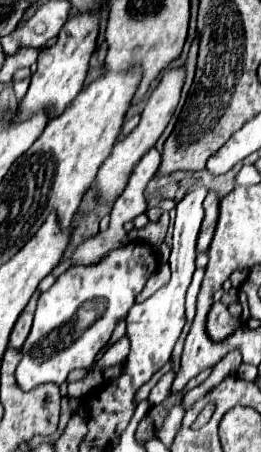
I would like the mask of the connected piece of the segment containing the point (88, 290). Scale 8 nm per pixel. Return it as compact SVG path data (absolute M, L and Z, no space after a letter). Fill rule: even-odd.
M128 242L128 244L108 252L96 264L70 266L64 274L60 274L56 278L56 282L46 292L40 294L36 314L34 314L34 324L32 324L30 336L26 338L26 342L22 346L22 360L20 360L18 370L16 370L16 380L18 380L18 386L22 390L30 390L42 382L62 384L70 370L88 368L94 362L98 350L108 342L116 324L120 320L124 320L128 310L136 304L136 296L144 290L146 280L152 274L148 268L148 262L146 262L146 252L150 254L152 248L148 250L148 246L144 248L142 244ZM80 324L90 324L90 326L80 334Z

